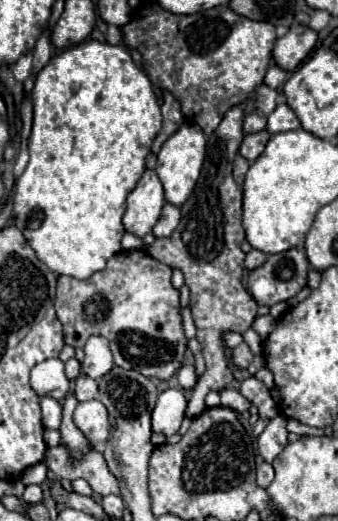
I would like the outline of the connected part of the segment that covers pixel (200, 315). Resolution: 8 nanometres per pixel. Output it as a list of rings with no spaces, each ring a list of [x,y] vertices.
[[[234,105],[218,129],[210,135],[206,145],[206,161],[200,173],[198,185],[190,199],[180,207],[182,219],[176,231],[170,237],[156,239],[146,251],[158,259],[160,263],[180,269],[184,273],[184,281],[190,287],[190,307],[196,323],[196,339],[204,347],[206,373],[198,379],[192,399],[188,401],[186,415],[200,415],[206,405],[204,397],[210,391],[220,391],[232,381],[232,371],[228,367],[228,357],[224,353],[222,331],[244,333],[256,319],[258,303],[252,295],[242,287],[242,271],[244,271],[244,253],[240,243],[244,241],[242,227],[242,191],[232,177],[232,161],[238,155],[238,147],[242,143],[242,107]]]

